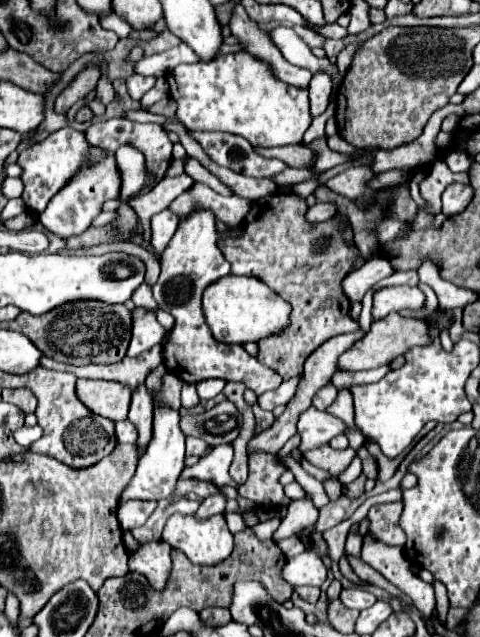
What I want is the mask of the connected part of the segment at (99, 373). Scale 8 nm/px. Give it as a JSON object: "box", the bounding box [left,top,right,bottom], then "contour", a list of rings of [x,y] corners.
{"box":[40,349,162,389],"contour":[[[150,349],[146,353],[142,353],[140,357],[124,357],[118,363],[110,363],[110,365],[84,365],[84,367],[74,367],[74,365],[64,365],[58,363],[50,357],[42,357],[40,359],[40,367],[46,369],[56,369],[56,371],[68,371],[74,373],[76,377],[86,377],[86,379],[110,379],[110,381],[118,381],[128,385],[130,389],[134,389],[136,385],[144,383],[146,377],[162,363],[162,353],[160,349]]]}

